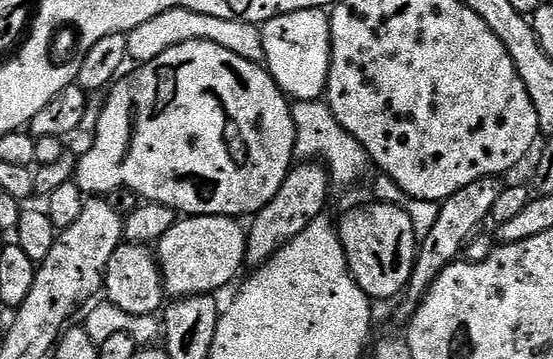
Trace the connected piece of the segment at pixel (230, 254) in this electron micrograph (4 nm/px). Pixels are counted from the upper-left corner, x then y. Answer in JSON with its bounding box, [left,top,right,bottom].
[154,214,246,299]

